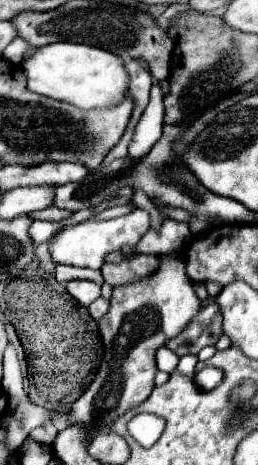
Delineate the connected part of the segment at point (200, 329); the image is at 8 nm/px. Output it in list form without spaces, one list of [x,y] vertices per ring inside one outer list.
[[[208,303],[200,309],[200,313],[190,321],[190,325],[172,341],[168,341],[168,349],[172,349],[178,357],[182,355],[198,355],[198,351],[206,345],[212,345],[212,335],[214,335],[214,345],[222,335],[222,315],[220,307],[216,303]]]

